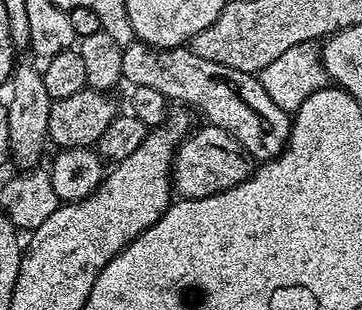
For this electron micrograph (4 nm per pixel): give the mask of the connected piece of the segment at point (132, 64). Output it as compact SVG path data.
M134 42L121 49L121 54L121 79L125 84L129 83L133 88L152 86L165 96L166 101L190 104L209 119L206 121L212 127L238 140L254 161L273 160L289 141L290 113L271 102L271 94L263 90L254 73L231 70L231 66L222 64L209 64L207 58L199 58L185 46L157 48L153 44Z

